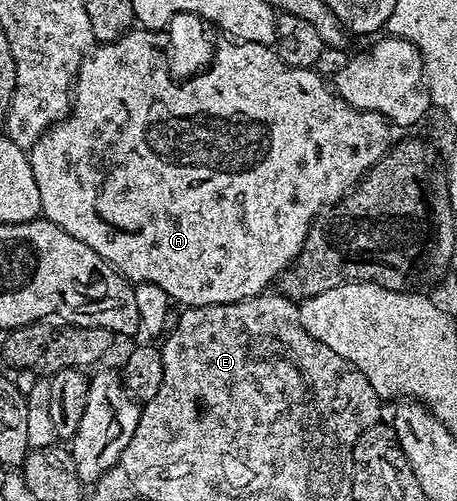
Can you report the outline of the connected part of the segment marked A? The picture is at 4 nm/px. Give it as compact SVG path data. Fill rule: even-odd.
M130 29L121 35L115 41L110 43L97 43L86 54L84 61L79 65L77 70L77 80L73 82L71 92L71 106L69 114L65 118L56 123L54 127L49 128L43 137L39 137L39 141L35 146L28 148L27 154L29 164L35 173L35 185L39 185L39 201L41 202L41 215L44 218L50 219L55 225L59 225L59 229L63 229L67 233L71 233L71 237L75 237L75 241L83 241L83 245L87 245L91 249L95 249L95 253L99 253L99 257L103 257L109 263L113 264L126 279L134 284L139 283L154 283L159 285L159 289L163 289L168 293L170 300L174 304L181 303L182 308L187 307L202 307L203 305L223 305L224 303L234 303L243 299L250 299L256 295L266 294L270 290L269 287L278 282L281 278L282 271L293 264L297 259L297 254L300 253L302 245L305 243L305 237L309 232L309 227L313 224L313 220L318 215L324 212L325 208L337 203L340 199L344 199L347 192L358 181L361 180L370 169L372 169L379 160L384 157L385 152L391 146L389 140L389 131L391 132L391 124L389 120L384 119L379 113L374 111L356 111L347 101L343 101L343 97L338 95L332 86L329 87L324 78L318 75L316 70L308 67L292 67L287 65L279 58L276 50L272 46L263 43L242 43L240 41L225 41L229 43L218 42L215 47L215 58L210 62L209 66L204 71L200 72L205 79L205 85L186 85L184 81L178 81L173 78L172 81L159 81L159 67L147 67L147 30Z

